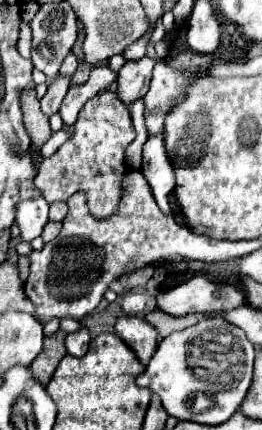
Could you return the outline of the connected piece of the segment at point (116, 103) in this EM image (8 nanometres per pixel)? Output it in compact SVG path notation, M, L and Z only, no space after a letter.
M102 91L88 99L82 107L70 139L48 159L40 161L38 175L34 179L36 189L48 203L66 201L72 193L82 191L88 201L88 209L96 219L108 219L114 215L122 199L122 183L128 173L126 147L134 141L136 131L128 107L114 91Z

